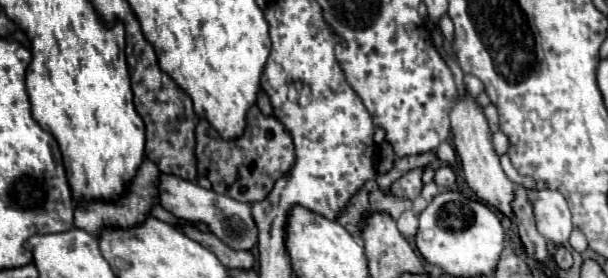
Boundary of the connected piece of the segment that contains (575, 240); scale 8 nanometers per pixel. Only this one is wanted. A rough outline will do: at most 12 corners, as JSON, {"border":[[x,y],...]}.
{"border":[[573,228],[569,244],[581,254],[587,240],[579,228]]}

